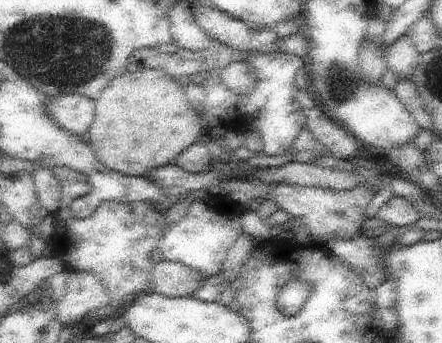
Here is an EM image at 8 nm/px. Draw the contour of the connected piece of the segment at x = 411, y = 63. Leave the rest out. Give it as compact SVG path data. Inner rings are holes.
M407 34L400 37L395 44L386 48L387 65L401 79L412 79L420 53Z

